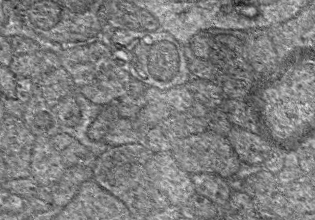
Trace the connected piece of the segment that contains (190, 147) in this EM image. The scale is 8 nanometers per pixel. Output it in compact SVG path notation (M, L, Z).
M209 129L170 140L169 153L179 167L190 175L208 173L227 179L236 174L241 163L227 137Z

